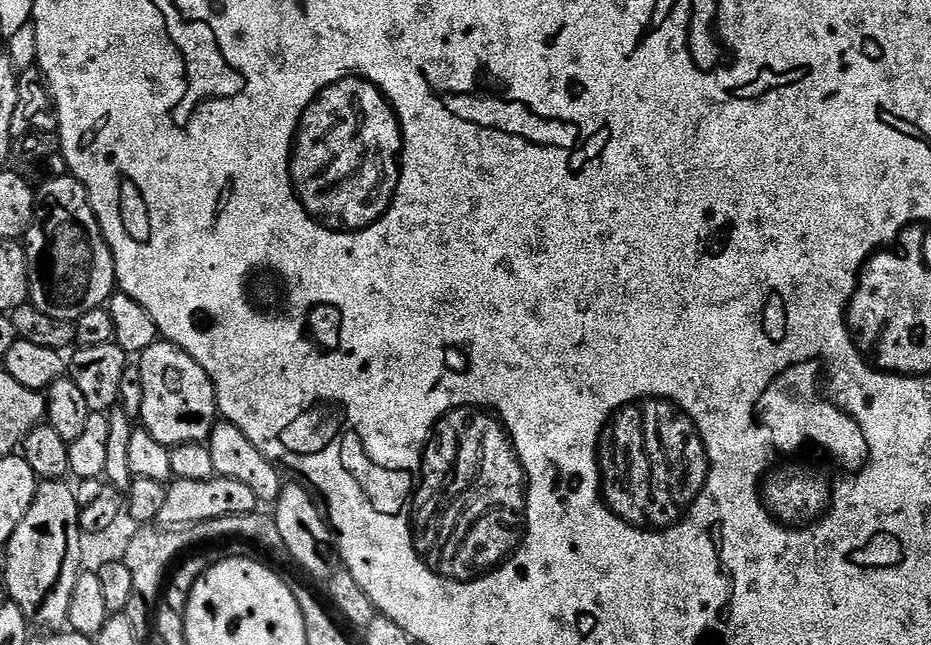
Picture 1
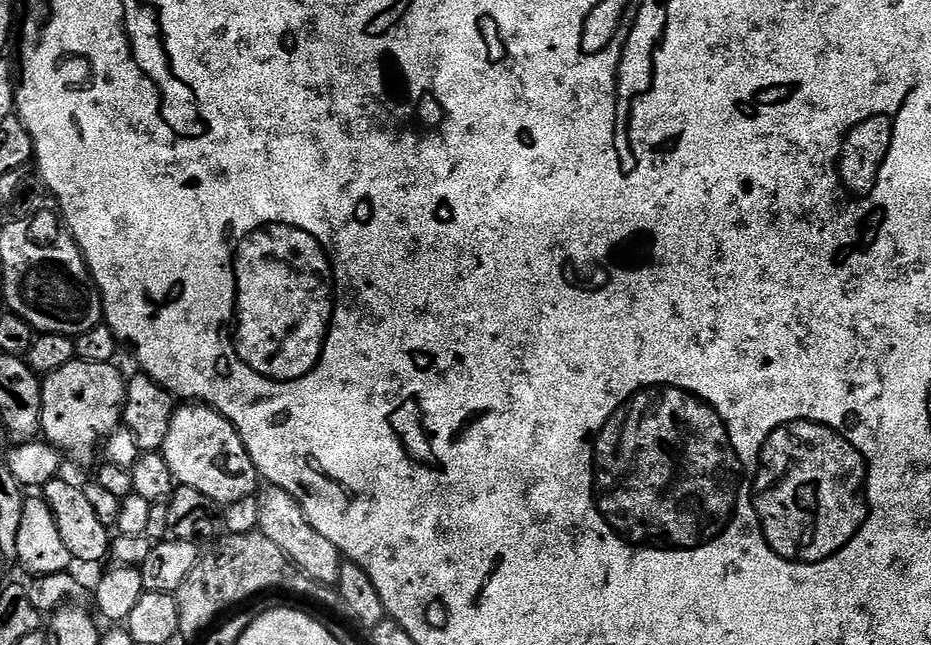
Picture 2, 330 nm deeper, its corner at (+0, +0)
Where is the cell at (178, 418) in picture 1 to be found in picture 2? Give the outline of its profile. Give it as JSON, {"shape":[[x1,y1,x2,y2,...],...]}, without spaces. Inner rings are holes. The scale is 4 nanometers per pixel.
{"shape":[[184,402,173,411,162,455,177,485,198,490,213,505,227,506,257,491,258,473,238,430,207,404]]}

